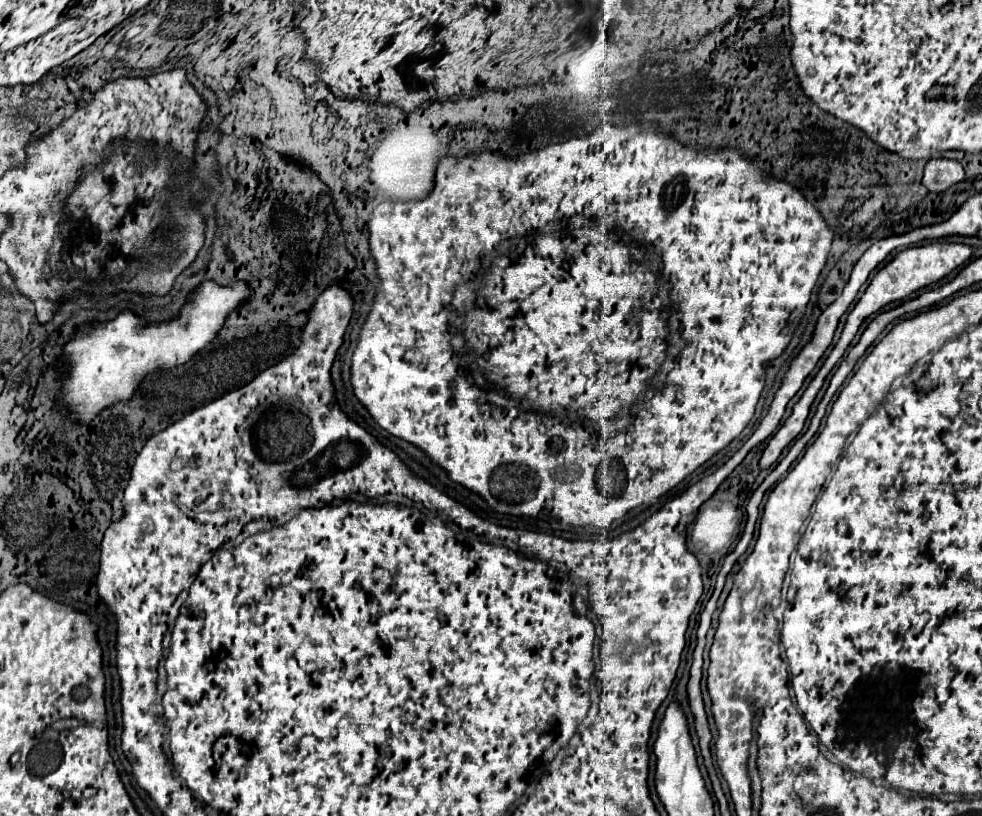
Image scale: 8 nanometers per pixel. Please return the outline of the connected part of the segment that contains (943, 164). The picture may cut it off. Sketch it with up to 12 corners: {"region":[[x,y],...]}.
{"region":[[930,158],[922,184],[942,192],[964,178],[958,160]]}

